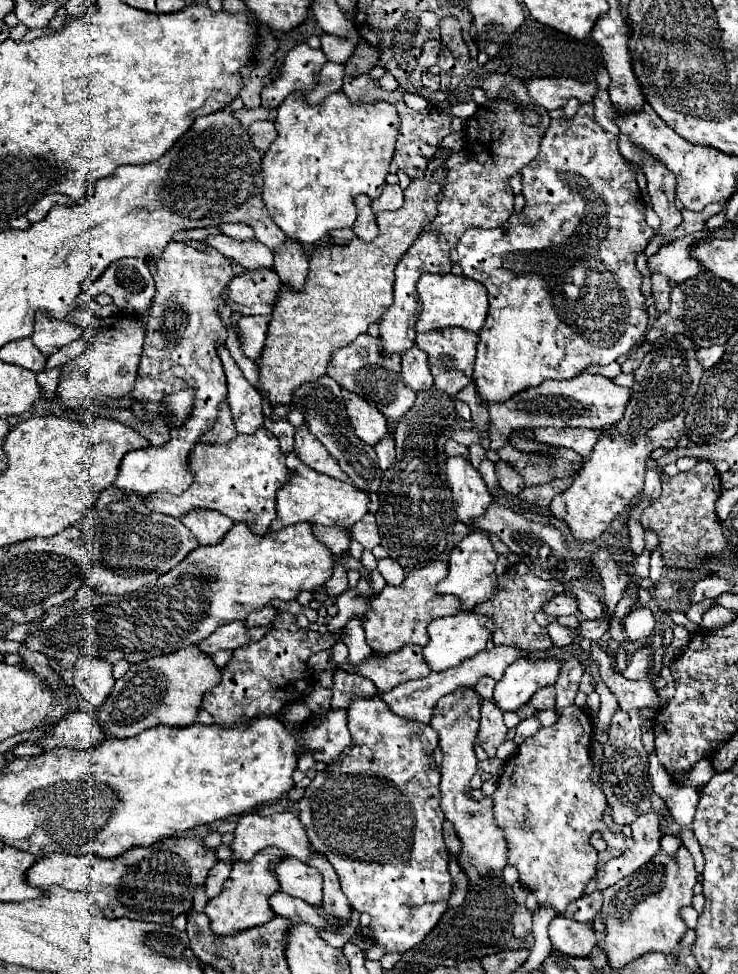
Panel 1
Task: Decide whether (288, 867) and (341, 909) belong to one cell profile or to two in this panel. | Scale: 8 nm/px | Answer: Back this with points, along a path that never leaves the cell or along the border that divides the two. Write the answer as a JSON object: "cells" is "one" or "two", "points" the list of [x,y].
{"cells":"two","points":[[307,863],[309,866],[316,868],[321,873],[323,883],[322,904]]}

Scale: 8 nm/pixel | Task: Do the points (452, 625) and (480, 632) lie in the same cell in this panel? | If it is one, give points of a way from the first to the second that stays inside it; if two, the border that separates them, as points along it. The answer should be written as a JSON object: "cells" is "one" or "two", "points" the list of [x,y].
{"cells":"one","points":[[461,626]]}

